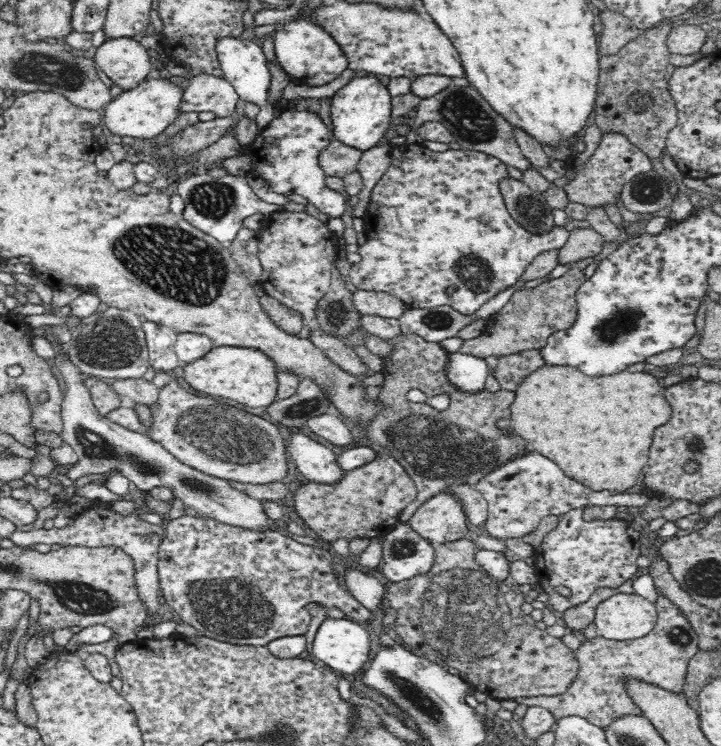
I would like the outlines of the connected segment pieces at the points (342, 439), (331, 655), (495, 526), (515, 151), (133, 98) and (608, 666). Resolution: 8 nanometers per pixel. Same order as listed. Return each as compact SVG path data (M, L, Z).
M333 411L309 418L307 425L314 434L318 434L320 438L329 440L336 446L344 446L352 442L352 433L346 426L346 421Z
M327 617L316 632L310 652L338 674L356 674L368 662L370 644L364 626L345 617Z
M532 450L527 455L516 457L496 470L490 471L474 484L488 503L486 530L494 538L523 538L530 534L547 516L561 516L570 510L590 505L640 507L650 497L641 493L616 493L609 490L594 492L564 471L552 459Z
M452 83L435 96L422 99L416 108L416 118L412 126L418 128L424 122L433 121L442 123L449 130L453 137L452 142L458 143L460 149L474 150L499 158L504 164L517 168L522 173L536 168L517 146L511 122L496 113L474 87L455 86Z
M156 78L144 81L128 92L122 92L105 107L104 120L106 126L120 135L137 139L154 139L167 130L168 126L176 122L182 114L182 100L184 100L185 84L179 79Z
M659 597L655 607L657 624L646 637L613 641L597 635L596 638L582 642L580 648L575 650L579 664L578 674L572 680L572 685L566 690L566 693L554 697L516 698L513 701L518 705L546 708L557 719L580 716L605 729L617 718L626 715L643 715L643 712L628 695L625 683L628 679L638 679L649 686L658 686L672 694L683 694L687 664L699 651L699 637L684 614L681 614L678 607L670 600Z

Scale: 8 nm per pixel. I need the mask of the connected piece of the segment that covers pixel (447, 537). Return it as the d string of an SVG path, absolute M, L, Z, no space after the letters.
M449 492L429 498L417 508L407 523L433 545L469 537L463 504Z

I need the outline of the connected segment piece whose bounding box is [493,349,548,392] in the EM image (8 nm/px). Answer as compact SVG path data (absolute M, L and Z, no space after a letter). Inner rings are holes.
M531 349L517 354L503 355L493 373L502 389L515 392L524 378L544 365L548 364L542 357L542 350Z

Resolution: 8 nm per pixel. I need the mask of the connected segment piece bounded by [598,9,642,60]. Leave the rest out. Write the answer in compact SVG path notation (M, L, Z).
M607 9L598 13L603 30L598 39L598 60L600 57L616 54L628 41L642 33L628 17Z

